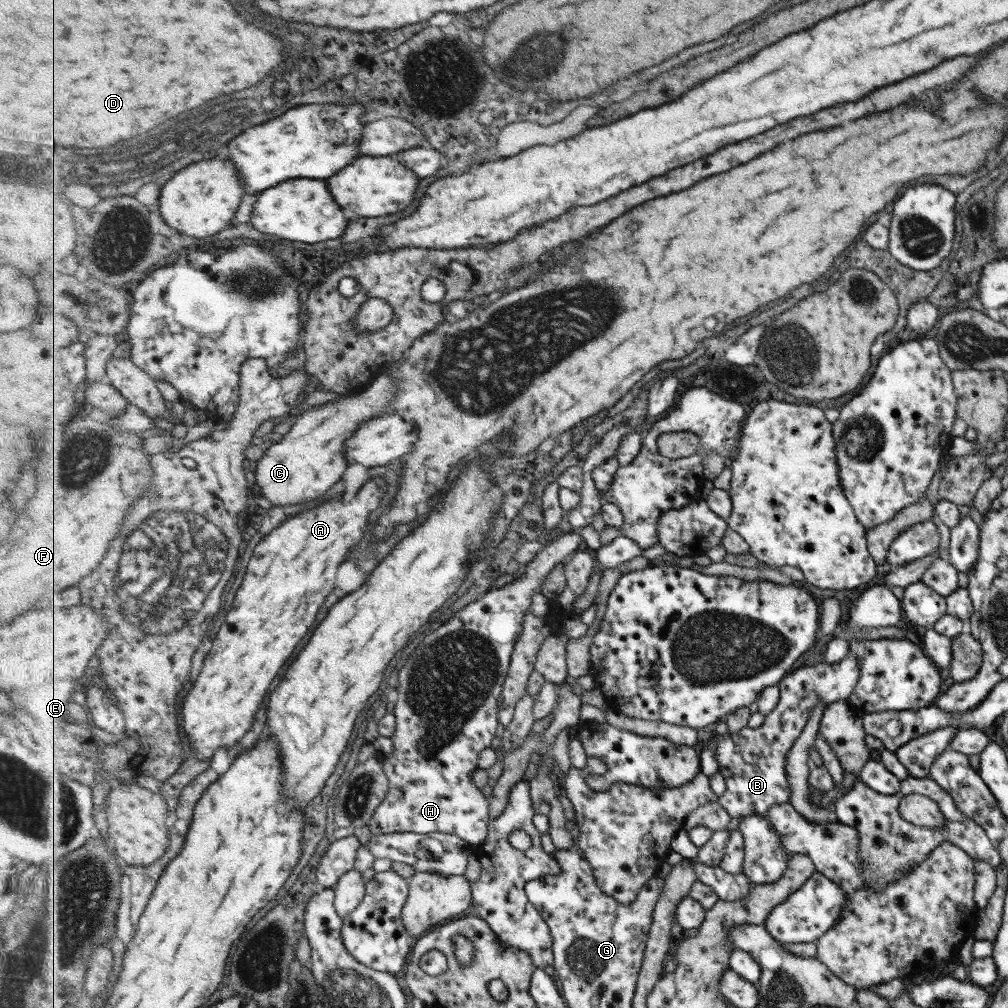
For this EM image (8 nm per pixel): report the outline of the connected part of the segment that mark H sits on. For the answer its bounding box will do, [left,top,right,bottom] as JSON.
[367,530,584,846]

